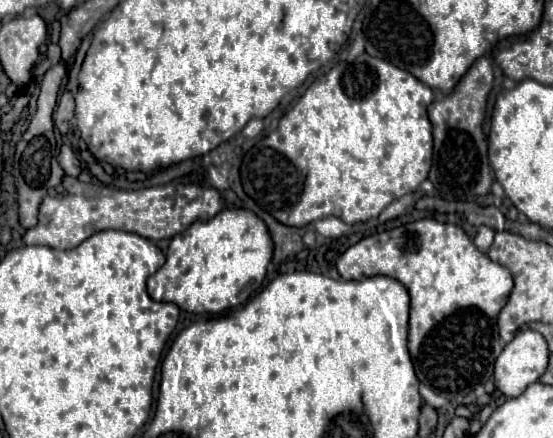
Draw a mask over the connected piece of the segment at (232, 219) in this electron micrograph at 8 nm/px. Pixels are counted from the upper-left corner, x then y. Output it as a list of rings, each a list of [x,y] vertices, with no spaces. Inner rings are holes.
[[[227,208],[207,222],[193,222],[185,232],[171,238],[167,250],[167,262],[147,280],[147,292],[153,300],[177,304],[185,312],[219,314],[229,308],[245,304],[249,296],[259,290],[267,272],[267,264],[271,262],[271,254],[273,254],[273,242],[265,222],[259,220],[249,210]]]

